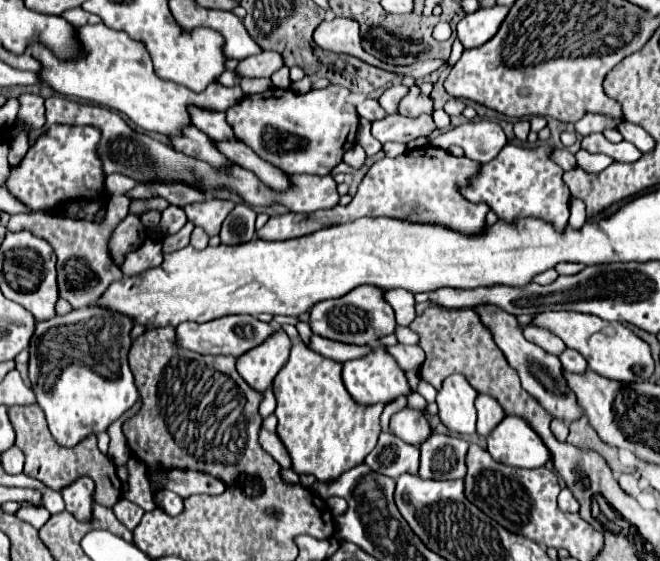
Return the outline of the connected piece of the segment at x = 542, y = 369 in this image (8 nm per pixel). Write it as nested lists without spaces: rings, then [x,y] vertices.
[[[477,305],[473,307],[473,311],[479,315],[481,323],[491,331],[497,347],[503,351],[507,363],[517,371],[519,379],[521,379],[521,387],[531,393],[553,417],[559,417],[563,421],[575,421],[583,415],[583,409],[579,407],[577,403],[577,397],[573,395],[573,391],[569,391],[569,387],[565,385],[565,379],[563,379],[563,373],[561,373],[561,361],[557,355],[551,355],[551,353],[545,353],[539,345],[533,345],[529,343],[521,329],[519,329],[519,323],[517,323],[517,317],[513,313],[507,313],[499,307],[493,307],[493,305]]]

